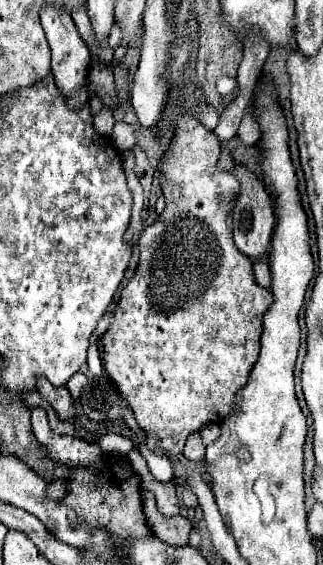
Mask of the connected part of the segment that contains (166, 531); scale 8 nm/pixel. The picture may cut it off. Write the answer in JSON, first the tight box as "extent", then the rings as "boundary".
{"extent":[144,490,192,546],"boundary":[[[146,490],[146,504],[144,504],[144,512],[148,522],[152,524],[152,532],[154,536],[162,538],[168,544],[178,544],[184,546],[188,544],[188,536],[192,530],[192,524],[186,516],[178,514],[178,516],[162,516],[156,506],[156,498],[152,490]]]}

